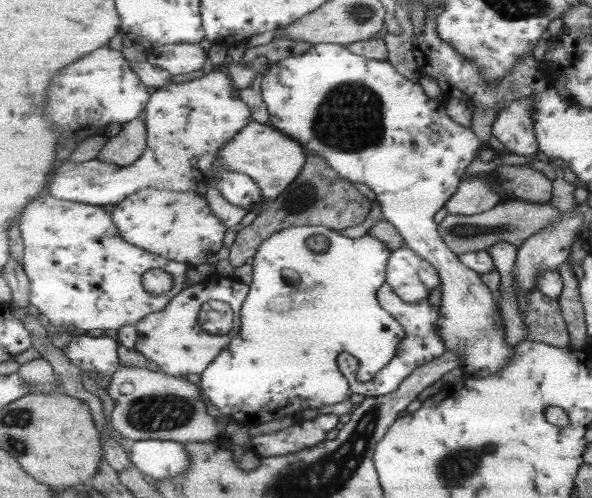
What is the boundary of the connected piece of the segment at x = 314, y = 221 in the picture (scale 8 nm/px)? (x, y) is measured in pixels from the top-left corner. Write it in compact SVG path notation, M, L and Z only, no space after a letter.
M309 153L304 169L291 186L275 200L263 204L257 218L246 227L239 228L236 239L230 246L228 260L233 267L243 266L253 260L264 240L272 234L293 227L325 226L333 230L343 230L365 223L373 206L373 201L363 196L355 183L343 178L331 165L317 155Z

